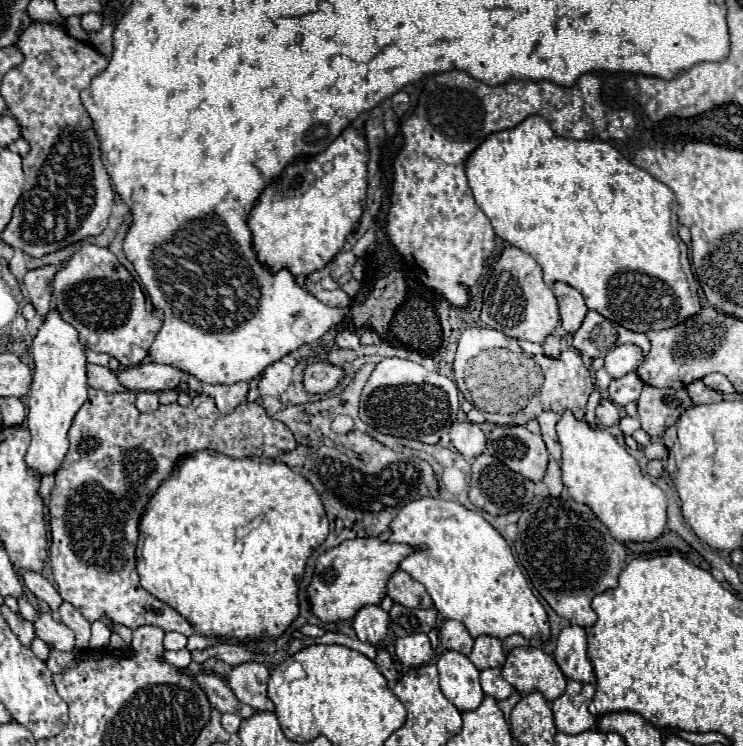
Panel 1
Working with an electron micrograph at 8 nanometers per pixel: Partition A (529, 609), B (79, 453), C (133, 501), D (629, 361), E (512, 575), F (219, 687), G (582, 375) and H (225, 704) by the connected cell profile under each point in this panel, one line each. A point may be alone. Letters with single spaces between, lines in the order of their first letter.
A E
B C
D
F H
G

